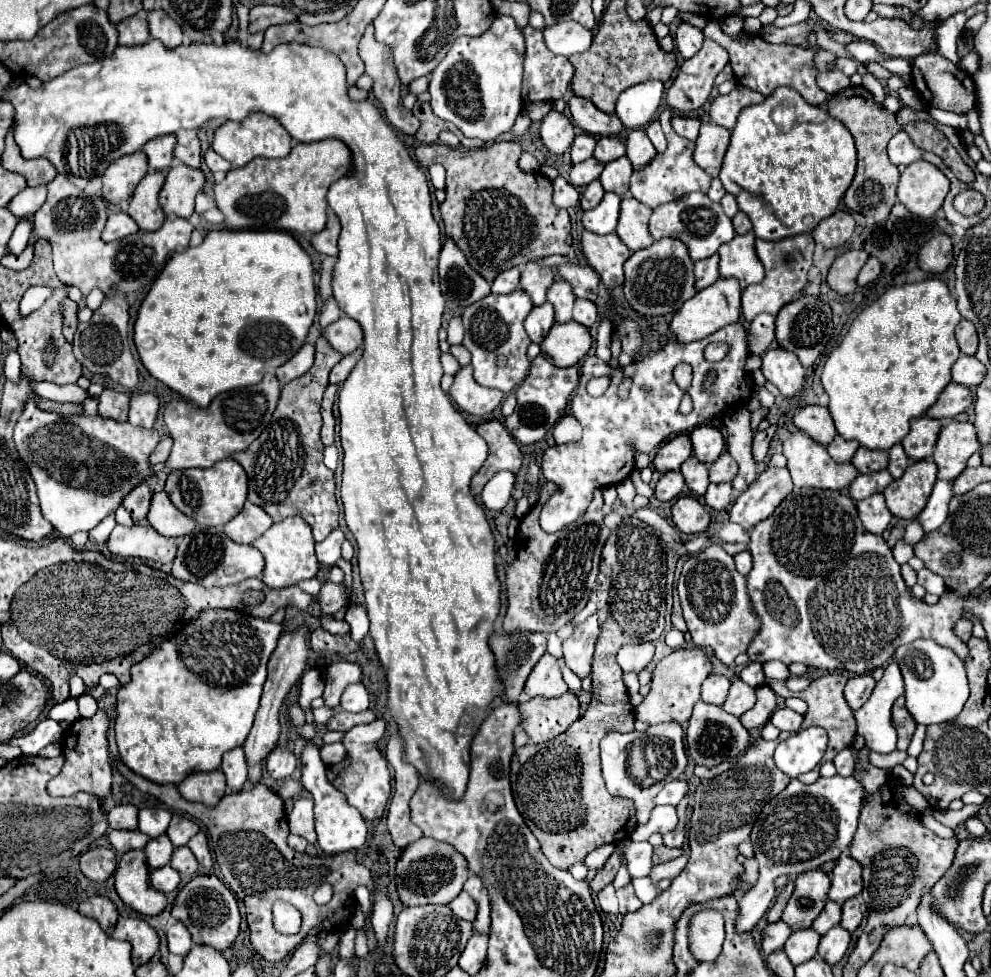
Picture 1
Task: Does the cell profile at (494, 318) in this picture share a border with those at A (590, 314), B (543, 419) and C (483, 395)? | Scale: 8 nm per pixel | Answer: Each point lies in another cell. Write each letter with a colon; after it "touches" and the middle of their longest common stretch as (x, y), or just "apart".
A: apart
B: touches (526, 376)
C: touches (485, 385)

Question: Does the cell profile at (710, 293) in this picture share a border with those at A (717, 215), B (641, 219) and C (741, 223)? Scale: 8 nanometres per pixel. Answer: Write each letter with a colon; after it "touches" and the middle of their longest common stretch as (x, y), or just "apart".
A: apart
B: apart
C: apart

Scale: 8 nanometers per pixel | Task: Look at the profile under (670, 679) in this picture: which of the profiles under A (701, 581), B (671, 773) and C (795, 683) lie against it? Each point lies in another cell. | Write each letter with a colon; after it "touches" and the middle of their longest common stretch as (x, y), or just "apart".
A: touches (700, 648)
B: touches (663, 723)
C: apart

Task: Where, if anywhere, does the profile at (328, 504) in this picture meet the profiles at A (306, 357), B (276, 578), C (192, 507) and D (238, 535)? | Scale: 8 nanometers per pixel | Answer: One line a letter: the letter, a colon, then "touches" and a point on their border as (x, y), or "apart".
A: touches (307, 371)
B: touches (304, 521)
C: touches (245, 472)
D: touches (262, 509)

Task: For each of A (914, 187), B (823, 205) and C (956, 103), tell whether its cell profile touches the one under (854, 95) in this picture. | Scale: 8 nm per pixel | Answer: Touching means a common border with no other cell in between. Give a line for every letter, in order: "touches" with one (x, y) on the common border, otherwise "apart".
A: touches (896, 193)
B: touches (854, 145)
C: apart

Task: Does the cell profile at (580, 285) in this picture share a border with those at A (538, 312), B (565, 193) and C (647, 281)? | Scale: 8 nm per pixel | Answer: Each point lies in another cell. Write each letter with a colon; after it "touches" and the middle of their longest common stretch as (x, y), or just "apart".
A: apart
B: apart
C: apart

